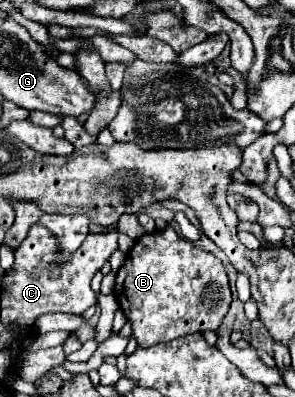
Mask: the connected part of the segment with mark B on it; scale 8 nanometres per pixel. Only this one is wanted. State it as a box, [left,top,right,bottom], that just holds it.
[114,226,232,348]

